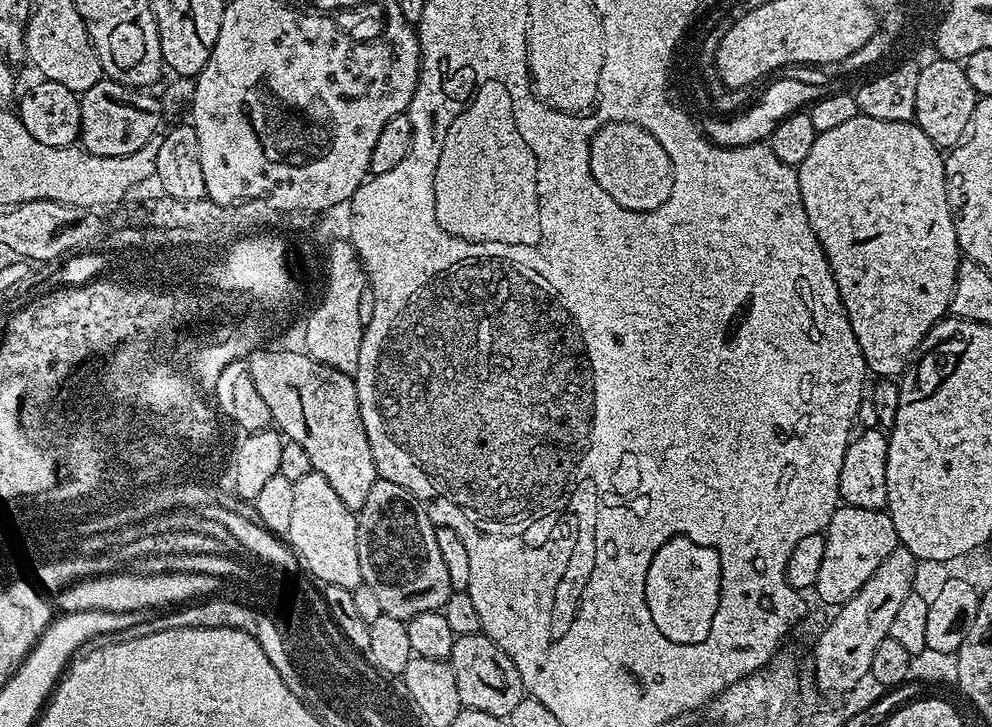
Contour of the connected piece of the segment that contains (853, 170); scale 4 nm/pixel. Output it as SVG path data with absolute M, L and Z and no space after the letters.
M868 130L854 142L828 150L807 169L808 177L799 181L806 218L810 218L826 254L844 312L873 377L900 376L908 367L909 371L917 363L928 335L954 308L962 253L956 241L954 204L948 201L948 176L940 156L941 149L925 132Z

